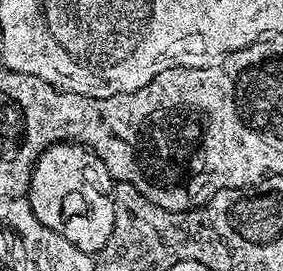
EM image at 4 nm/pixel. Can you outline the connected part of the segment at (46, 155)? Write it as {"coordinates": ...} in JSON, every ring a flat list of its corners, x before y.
{"coordinates":[[74,143,49,145,39,154,31,173,31,210,41,223,59,232,81,251,94,255,113,231,111,173,96,153]]}

